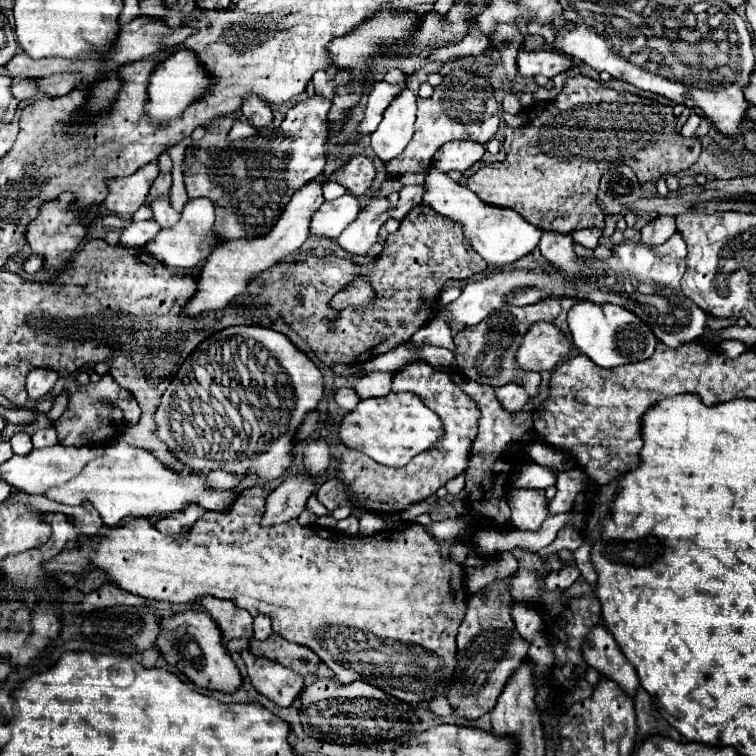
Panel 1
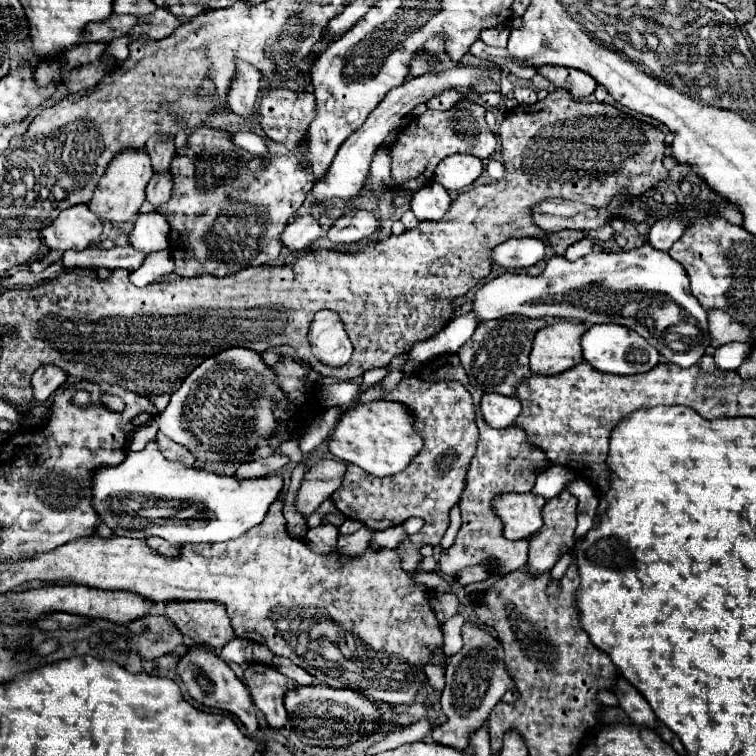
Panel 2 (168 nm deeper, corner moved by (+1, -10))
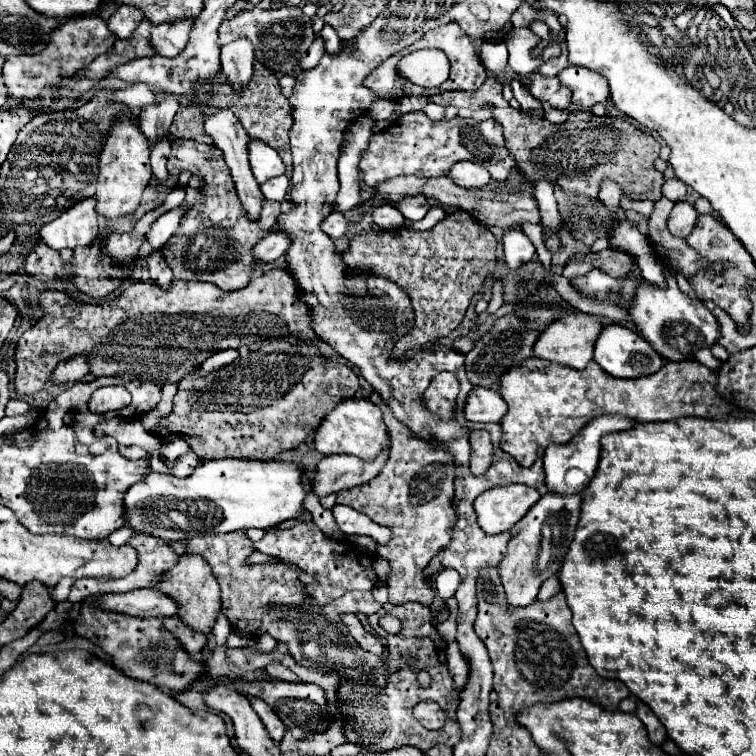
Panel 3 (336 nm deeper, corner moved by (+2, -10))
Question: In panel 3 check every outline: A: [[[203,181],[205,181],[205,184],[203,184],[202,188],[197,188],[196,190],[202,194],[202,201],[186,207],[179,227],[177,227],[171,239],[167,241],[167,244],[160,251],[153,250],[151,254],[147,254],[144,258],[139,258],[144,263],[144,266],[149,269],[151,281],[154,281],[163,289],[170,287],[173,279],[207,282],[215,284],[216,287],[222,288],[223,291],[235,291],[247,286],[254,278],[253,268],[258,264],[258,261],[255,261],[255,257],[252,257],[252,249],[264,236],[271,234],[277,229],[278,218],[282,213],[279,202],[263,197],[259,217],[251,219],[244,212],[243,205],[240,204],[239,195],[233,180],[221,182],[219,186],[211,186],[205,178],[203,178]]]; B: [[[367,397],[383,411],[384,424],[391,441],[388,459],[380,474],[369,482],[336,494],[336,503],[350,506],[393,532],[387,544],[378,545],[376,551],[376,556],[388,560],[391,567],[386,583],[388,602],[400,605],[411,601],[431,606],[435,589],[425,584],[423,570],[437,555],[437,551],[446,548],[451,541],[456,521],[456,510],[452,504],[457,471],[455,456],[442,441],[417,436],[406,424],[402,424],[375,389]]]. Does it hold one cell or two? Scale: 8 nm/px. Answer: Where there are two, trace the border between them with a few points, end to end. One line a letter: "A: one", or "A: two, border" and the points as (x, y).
A: two, border (161, 250), (166, 265), (171, 270), (174, 278)
B: one

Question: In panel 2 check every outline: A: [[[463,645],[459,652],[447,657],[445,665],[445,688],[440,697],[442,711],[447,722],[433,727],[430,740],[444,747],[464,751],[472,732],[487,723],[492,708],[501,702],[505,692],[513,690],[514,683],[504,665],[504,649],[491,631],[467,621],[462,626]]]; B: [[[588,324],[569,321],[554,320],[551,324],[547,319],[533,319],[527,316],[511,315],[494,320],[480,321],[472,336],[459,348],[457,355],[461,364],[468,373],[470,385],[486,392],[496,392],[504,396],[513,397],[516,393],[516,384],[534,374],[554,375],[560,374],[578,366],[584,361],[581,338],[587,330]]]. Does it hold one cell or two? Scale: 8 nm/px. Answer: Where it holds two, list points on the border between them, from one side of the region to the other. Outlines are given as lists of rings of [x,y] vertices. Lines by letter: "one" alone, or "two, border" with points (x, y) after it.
A: one
B: two, border (548, 321), (533, 337), (528, 357), (529, 368), (532, 372)

